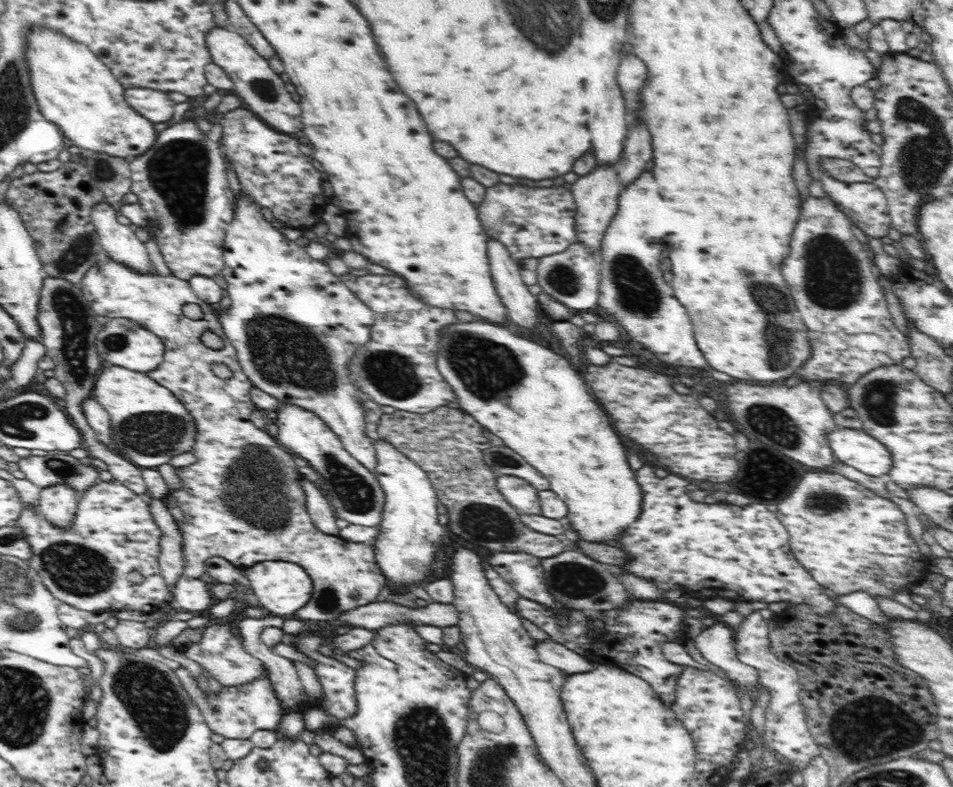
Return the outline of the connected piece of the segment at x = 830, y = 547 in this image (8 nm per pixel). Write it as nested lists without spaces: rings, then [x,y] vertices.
[[[808,470],[806,478],[798,482],[796,490],[778,504],[774,513],[790,536],[790,549],[796,560],[814,580],[837,595],[864,591],[874,598],[893,598],[896,592],[908,593],[906,588],[921,581],[922,574],[927,572],[925,550],[911,537],[900,508],[894,502],[878,498],[874,492],[840,474]]]

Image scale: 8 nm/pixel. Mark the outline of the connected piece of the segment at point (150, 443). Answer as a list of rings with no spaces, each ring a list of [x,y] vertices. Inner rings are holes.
[[[105,364],[96,378],[93,392],[92,396],[110,414],[112,442],[118,446],[120,455],[125,460],[140,468],[157,469],[170,463],[178,454],[193,452],[198,428],[192,415],[176,400],[174,394],[170,394],[170,390],[166,390],[146,374]]]

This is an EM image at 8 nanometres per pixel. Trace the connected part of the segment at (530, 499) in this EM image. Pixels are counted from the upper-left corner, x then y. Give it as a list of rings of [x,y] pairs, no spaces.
[[[499,476],[495,479],[500,494],[519,514],[541,514],[538,490],[517,476]]]

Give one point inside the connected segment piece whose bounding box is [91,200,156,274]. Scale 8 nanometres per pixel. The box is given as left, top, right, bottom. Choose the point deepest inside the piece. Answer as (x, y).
(119, 241)

